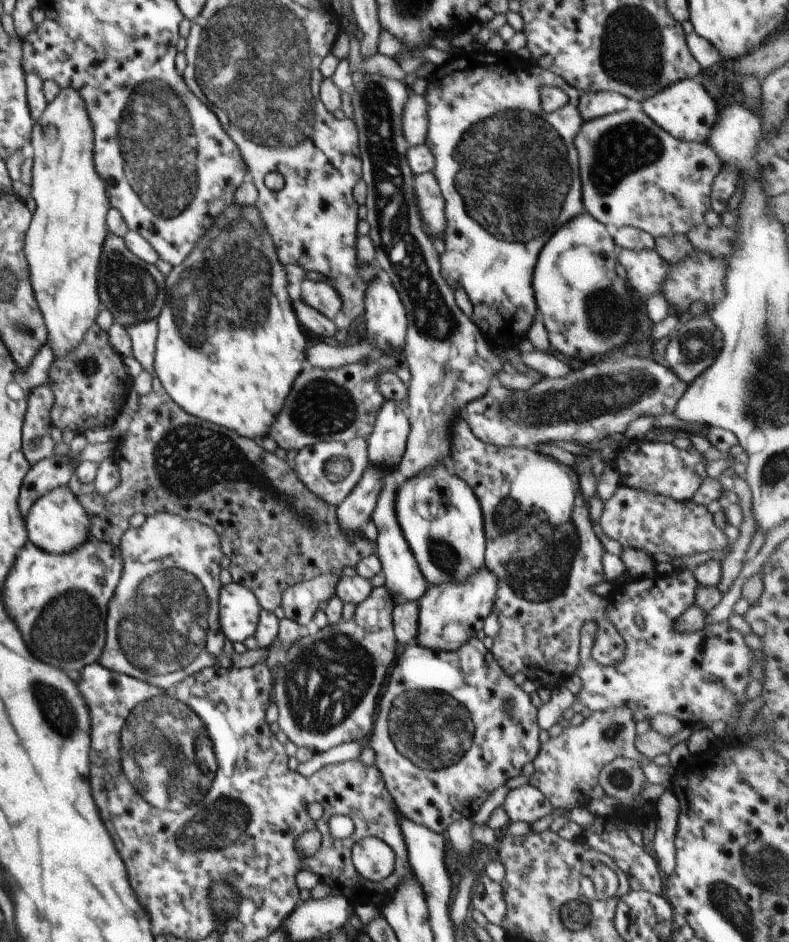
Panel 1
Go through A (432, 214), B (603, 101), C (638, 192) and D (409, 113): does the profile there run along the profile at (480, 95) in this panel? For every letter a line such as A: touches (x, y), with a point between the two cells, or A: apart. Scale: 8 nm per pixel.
A: touches (443, 200)
B: touches (578, 108)
C: touches (578, 166)
D: touches (427, 117)

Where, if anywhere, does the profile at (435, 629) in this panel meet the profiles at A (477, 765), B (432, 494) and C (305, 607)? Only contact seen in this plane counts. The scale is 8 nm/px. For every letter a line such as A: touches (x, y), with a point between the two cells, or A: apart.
A: touches (444, 651)
B: touches (460, 581)
C: apart

